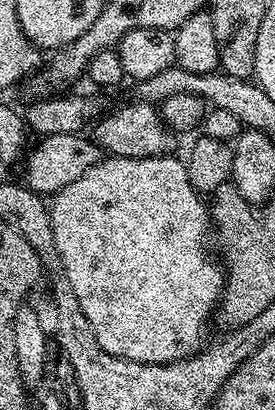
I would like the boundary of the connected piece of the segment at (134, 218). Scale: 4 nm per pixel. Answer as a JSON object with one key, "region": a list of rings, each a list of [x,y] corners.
{"region":[[[173,155],[163,157],[114,157],[105,156],[82,179],[74,179],[70,187],[62,187],[51,198],[50,214],[54,233],[54,242],[58,247],[58,252],[64,260],[66,278],[74,287],[74,292],[78,295],[78,300],[85,311],[86,318],[90,321],[90,326],[94,329],[97,341],[102,345],[102,349],[108,351],[110,355],[120,356],[124,360],[133,360],[134,363],[144,364],[170,364],[178,360],[185,360],[191,357],[201,348],[200,340],[204,337],[204,328],[208,325],[208,320],[213,320],[217,312],[220,299],[224,296],[226,285],[206,283],[204,271],[210,273],[208,269],[208,258],[210,258],[210,209],[202,202],[201,194],[196,192],[196,188],[190,183],[188,166],[183,160],[180,161]]]}

